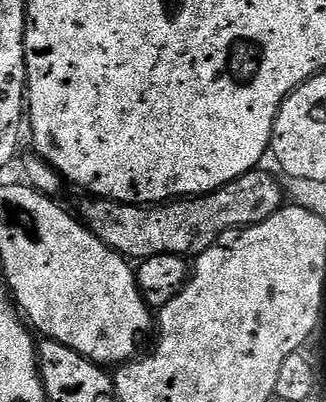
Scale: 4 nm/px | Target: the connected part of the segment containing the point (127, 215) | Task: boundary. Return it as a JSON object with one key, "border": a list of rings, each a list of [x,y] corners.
{"border":[[[258,166],[252,172],[227,182],[227,186],[202,196],[178,198],[149,207],[140,204],[121,204],[118,200],[85,198],[89,200],[83,201],[78,208],[75,208],[75,212],[81,223],[91,230],[91,234],[95,234],[95,238],[102,240],[108,248],[113,248],[130,262],[155,258],[155,254],[175,254],[186,258],[196,258],[202,256],[224,232],[255,226],[259,222],[271,218],[271,214],[275,214],[282,208],[281,184],[271,173],[264,172],[263,169],[264,167]]]}

